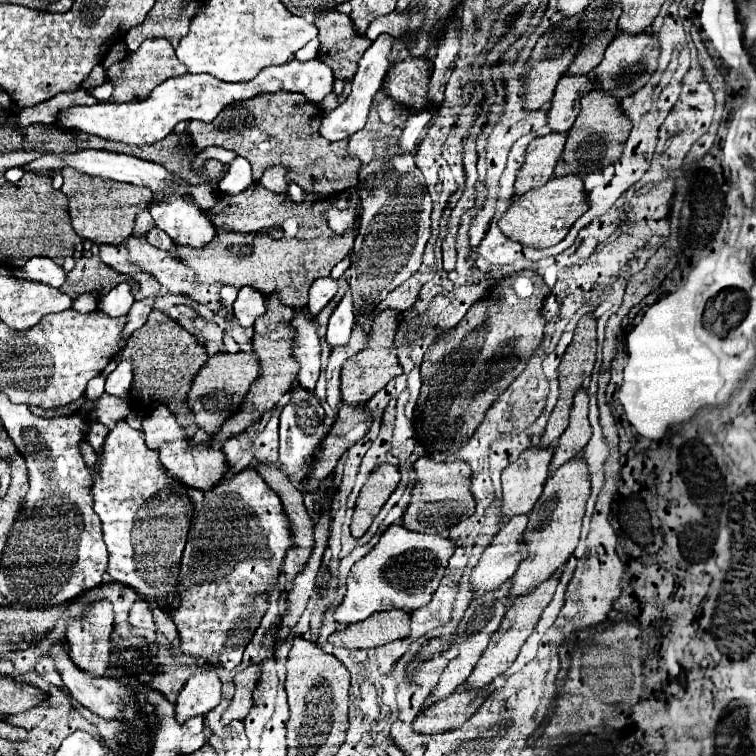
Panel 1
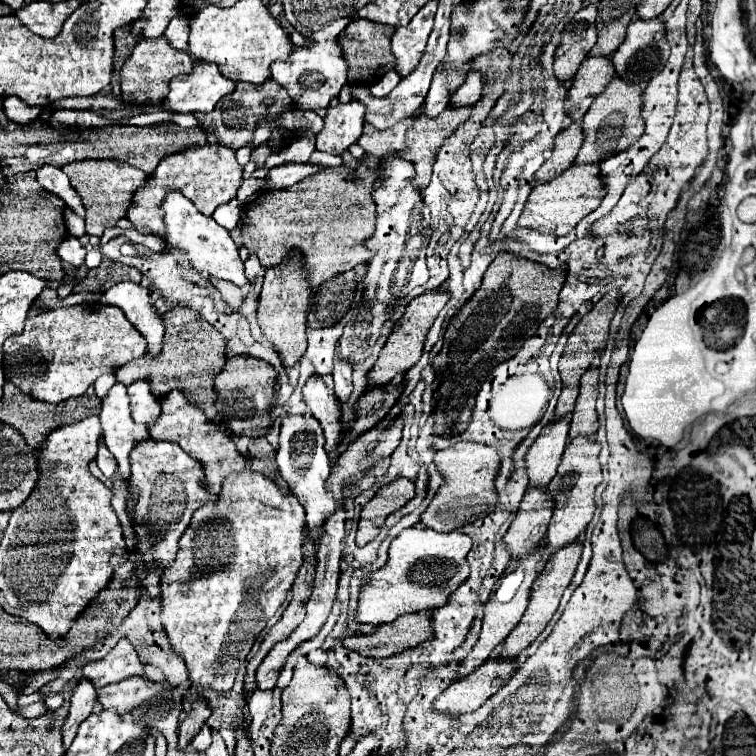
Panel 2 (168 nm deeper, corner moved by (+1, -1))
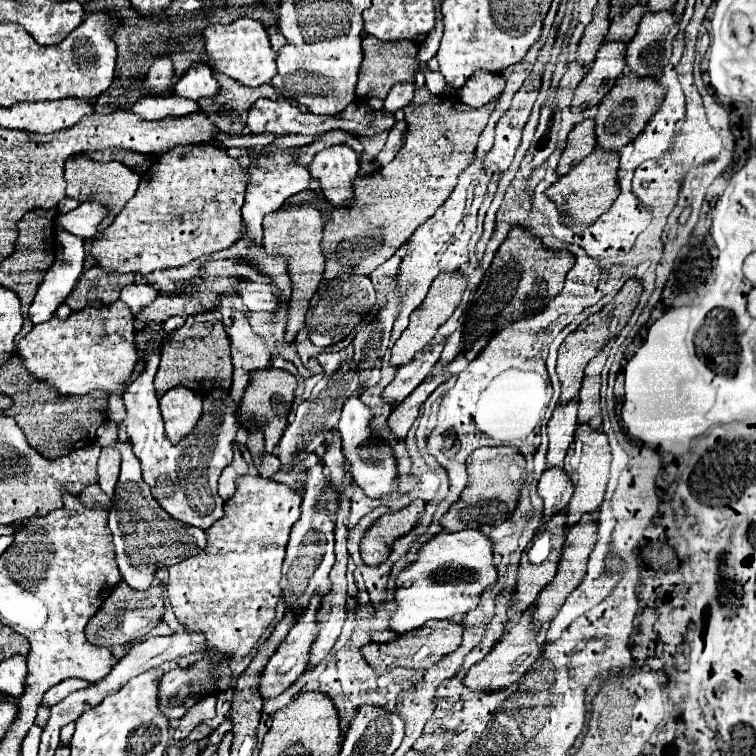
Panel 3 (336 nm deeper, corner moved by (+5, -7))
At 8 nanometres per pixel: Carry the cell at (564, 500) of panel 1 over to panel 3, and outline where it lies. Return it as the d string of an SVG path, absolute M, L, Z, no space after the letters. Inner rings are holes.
M579 425L575 431L575 439L571 443L571 447L567 449L565 455L565 463L563 463L563 471L567 471L575 491L571 497L571 503L565 511L567 517L567 529L577 523L583 515L591 515L599 509L603 495L605 495L605 485L609 479L609 463L611 463L611 453L609 453L609 445L607 445L607 437L605 433L591 429L589 425Z

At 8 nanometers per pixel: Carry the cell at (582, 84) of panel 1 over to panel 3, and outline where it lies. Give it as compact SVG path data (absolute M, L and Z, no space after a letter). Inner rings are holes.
M603 43L597 51L589 73L577 85L571 113L583 113L589 107L599 105L599 101L613 87L615 79L623 73L625 67L625 43Z

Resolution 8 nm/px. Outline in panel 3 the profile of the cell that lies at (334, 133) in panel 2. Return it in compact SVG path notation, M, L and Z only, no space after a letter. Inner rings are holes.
M335 145L319 151L309 173L321 181L321 191L335 207L349 205L351 183L359 173L359 155L349 145Z

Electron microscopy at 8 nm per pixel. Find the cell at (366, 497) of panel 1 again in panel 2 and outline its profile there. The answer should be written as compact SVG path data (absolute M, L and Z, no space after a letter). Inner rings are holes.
M399 477L393 483L381 487L377 495L363 507L359 529L357 529L357 545L363 547L369 541L373 541L379 533L379 529L385 525L385 519L407 505L415 497L415 483Z

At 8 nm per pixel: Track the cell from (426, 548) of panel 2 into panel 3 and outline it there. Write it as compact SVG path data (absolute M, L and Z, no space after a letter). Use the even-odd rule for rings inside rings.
M477 529L457 533L439 531L429 541L421 543L415 561L405 567L395 581L395 611L389 617L389 629L407 633L423 627L429 619L451 619L477 607L479 595L497 579L491 559L491 541Z

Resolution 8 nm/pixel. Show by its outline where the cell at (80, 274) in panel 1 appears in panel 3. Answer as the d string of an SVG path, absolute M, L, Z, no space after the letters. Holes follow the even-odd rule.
M95 265L83 271L75 289L65 299L65 303L73 311L81 311L91 299L101 299L105 305L109 305L117 301L121 287L133 281L135 281L135 273L109 273L109 271L101 271L101 267Z

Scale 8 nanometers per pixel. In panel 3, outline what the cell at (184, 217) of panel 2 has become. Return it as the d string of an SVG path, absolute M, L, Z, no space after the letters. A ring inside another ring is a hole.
M233 279L233 287L237 287L237 295L243 299L249 311L277 311L279 297L273 285L269 283L249 283L247 279Z

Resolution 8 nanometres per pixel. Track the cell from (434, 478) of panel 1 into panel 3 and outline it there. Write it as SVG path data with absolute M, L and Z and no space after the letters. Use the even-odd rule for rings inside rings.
M481 447L475 449L467 463L467 487L461 497L449 507L449 511L441 517L439 525L443 531L455 533L461 529L477 529L481 525L499 525L503 523L517 505L519 489L525 481L525 459L513 447Z

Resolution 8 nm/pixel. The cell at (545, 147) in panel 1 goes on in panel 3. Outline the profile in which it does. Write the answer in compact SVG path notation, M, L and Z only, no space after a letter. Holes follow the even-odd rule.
M587 119L579 123L567 137L567 145L561 153L557 175L569 173L577 163L581 163L589 153L595 149L595 131L593 131L593 119Z

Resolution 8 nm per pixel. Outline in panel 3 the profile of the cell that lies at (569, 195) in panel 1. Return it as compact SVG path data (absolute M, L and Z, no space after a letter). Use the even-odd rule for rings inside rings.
M595 149L591 155L587 155L577 167L573 167L567 175L559 177L557 183L553 183L545 195L557 205L557 209L563 215L563 223L567 227L589 227L597 221L601 213L605 213L611 203L619 195L617 187L617 165L619 165L619 153L617 151L599 151Z

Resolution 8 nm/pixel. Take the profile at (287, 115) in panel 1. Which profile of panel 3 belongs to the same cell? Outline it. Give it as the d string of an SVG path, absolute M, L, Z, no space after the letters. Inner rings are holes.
M215 75L221 83L219 95L209 103L209 99L201 99L199 107L203 113L207 113L207 119L219 127L223 133L229 135L241 135L245 129L245 119L249 115L249 107L255 103L255 99L269 97L277 99L277 91L271 85L261 85L257 89L247 89L241 83L235 83L227 75Z

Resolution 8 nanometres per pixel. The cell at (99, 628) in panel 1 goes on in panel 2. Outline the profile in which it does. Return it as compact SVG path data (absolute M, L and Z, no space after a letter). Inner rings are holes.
M81 679L75 685L75 691L71 695L71 711L63 723L63 745L65 745L65 749L71 745L79 723L83 723L89 717L89 713L93 711L95 697L97 697L97 691L89 679Z

